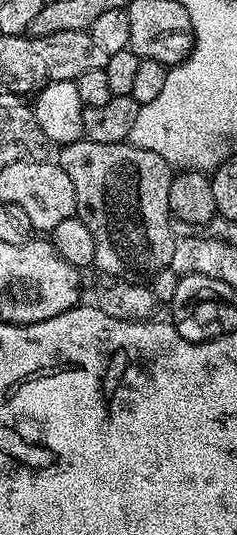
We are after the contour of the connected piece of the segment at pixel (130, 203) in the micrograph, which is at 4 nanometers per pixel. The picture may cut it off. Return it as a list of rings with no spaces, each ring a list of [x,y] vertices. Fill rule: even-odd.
[[[83,139],[76,143],[63,145],[57,152],[56,164],[67,173],[68,179],[72,179],[72,188],[76,190],[76,207],[78,208],[76,216],[86,224],[88,231],[92,231],[92,239],[96,239],[96,259],[94,260],[94,265],[97,268],[102,268],[107,273],[105,276],[110,279],[150,279],[160,270],[170,268],[176,236],[175,226],[170,226],[172,214],[170,204],[168,203],[168,191],[172,187],[172,179],[174,178],[172,166],[160,155],[156,155],[152,151],[144,151],[140,147],[129,143],[92,143]]]

